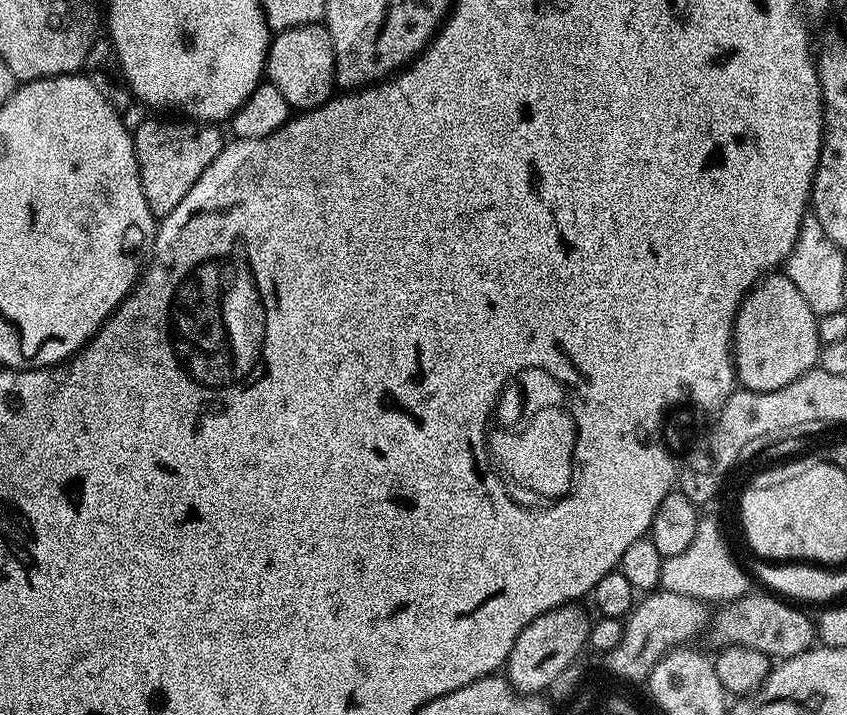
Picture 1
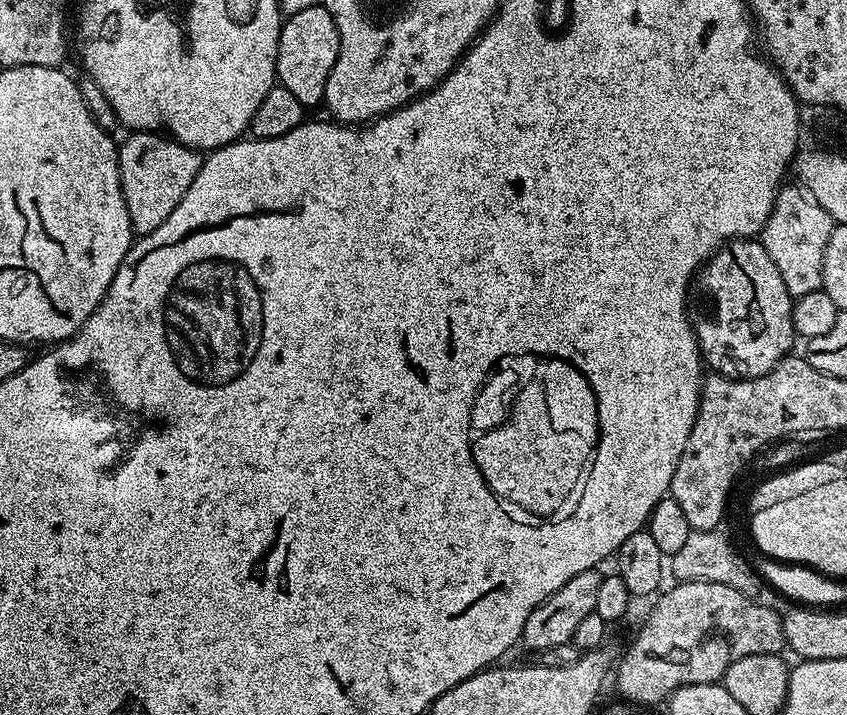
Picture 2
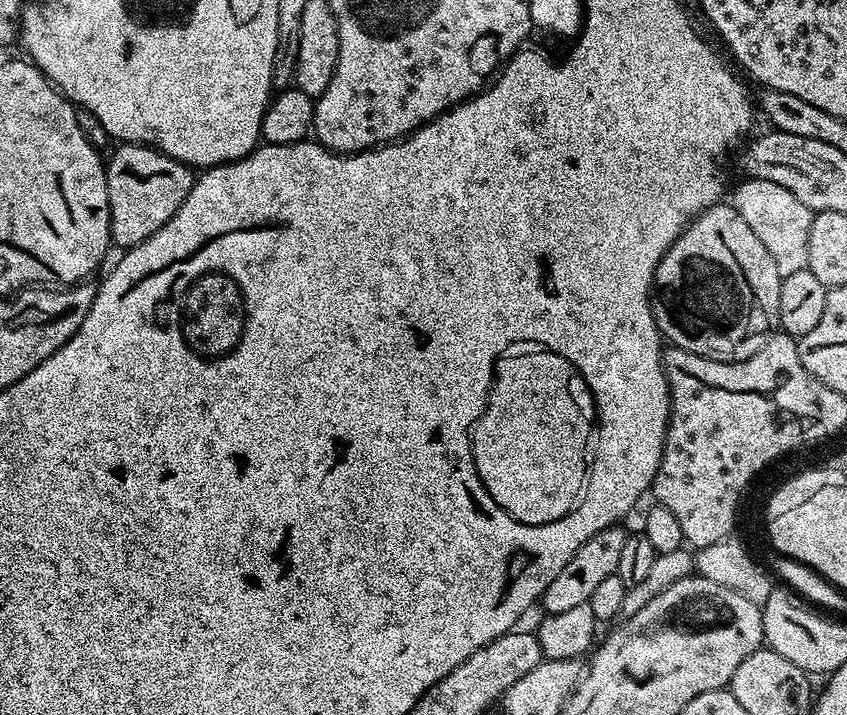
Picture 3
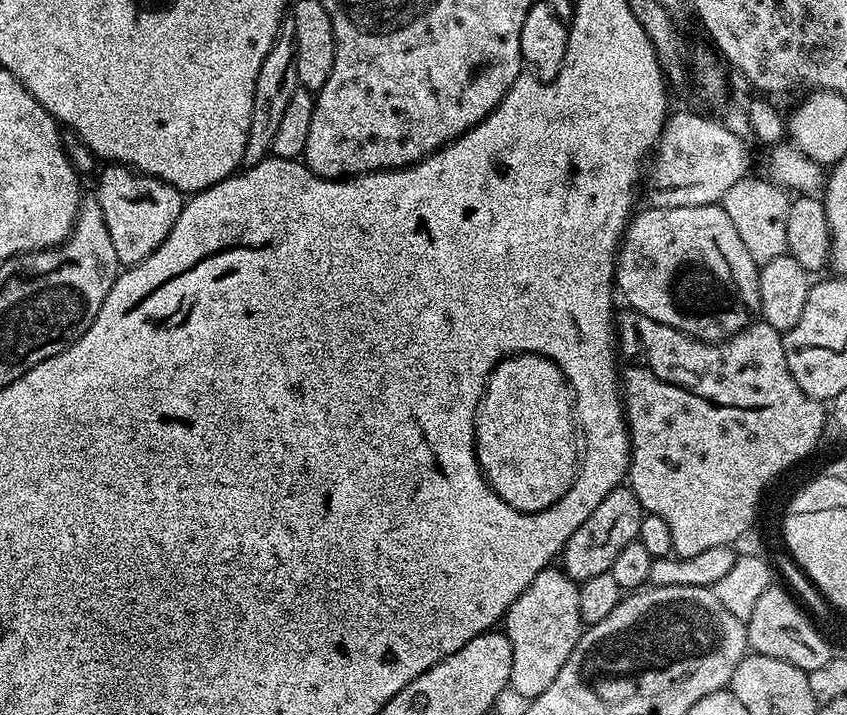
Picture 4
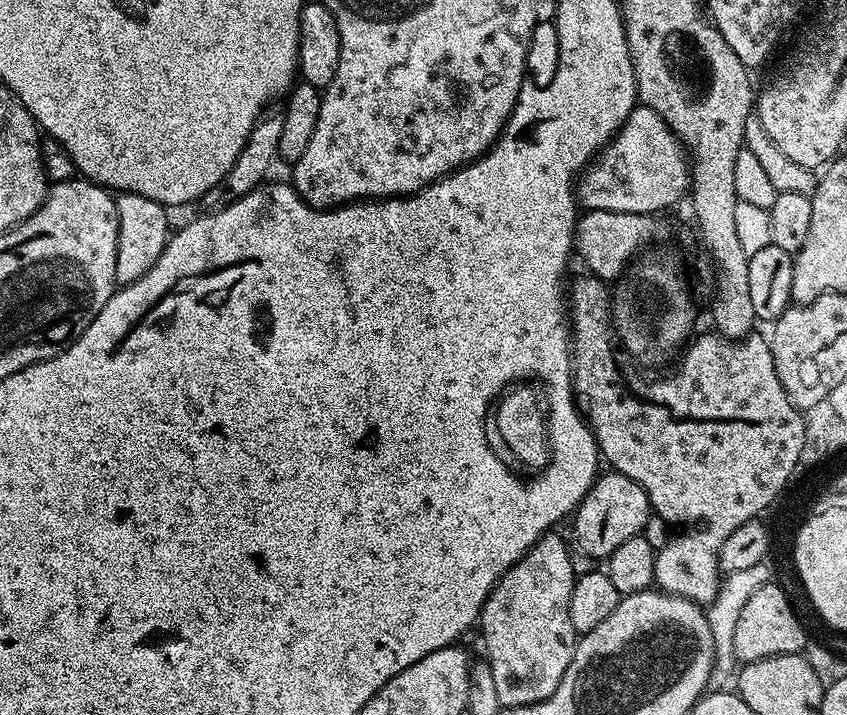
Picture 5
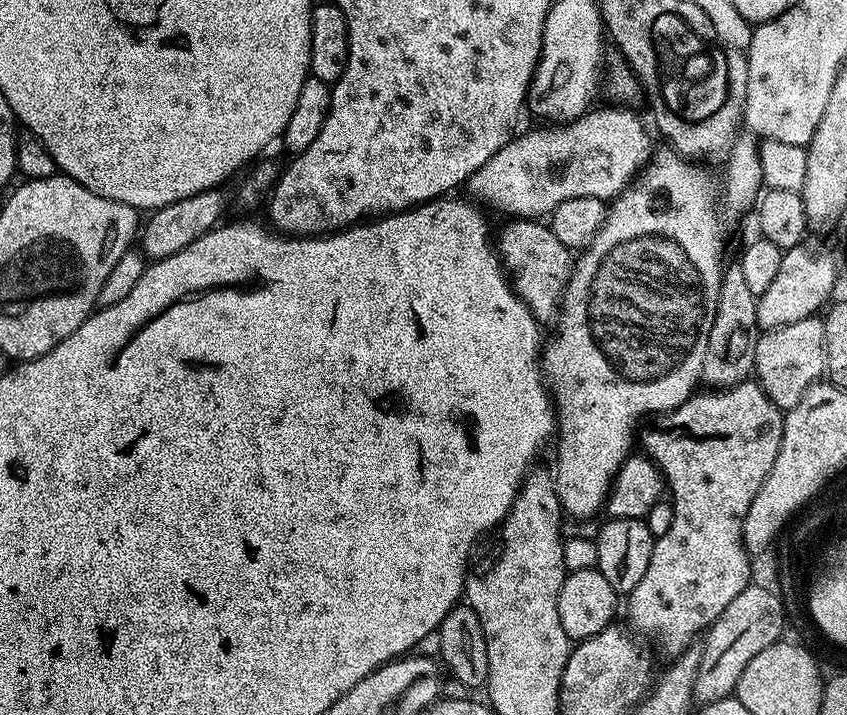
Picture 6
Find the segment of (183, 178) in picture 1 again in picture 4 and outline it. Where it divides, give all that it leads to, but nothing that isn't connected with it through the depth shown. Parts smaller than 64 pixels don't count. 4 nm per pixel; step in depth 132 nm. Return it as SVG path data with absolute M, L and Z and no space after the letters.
M113 163L105 168L108 169L100 176L94 198L100 203L106 230L110 230L114 254L118 254L121 265L140 264L168 237L184 209L185 197L172 184L145 172L137 172L131 166Z

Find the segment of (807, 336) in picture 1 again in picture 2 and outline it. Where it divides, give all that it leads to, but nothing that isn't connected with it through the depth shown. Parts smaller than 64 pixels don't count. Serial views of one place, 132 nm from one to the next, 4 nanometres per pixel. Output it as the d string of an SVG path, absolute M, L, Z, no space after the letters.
M741 238L739 240L729 240L724 245L724 264L722 264L722 268L724 268L724 368L719 375L729 376L731 380L758 378L762 374L774 370L774 366L778 366L778 362L793 351L792 343L797 343L798 337L792 321L792 301L794 297L786 290L786 286L782 282L782 274L778 274L778 266L774 266L774 262L770 262L770 254L766 254L763 243L759 239Z

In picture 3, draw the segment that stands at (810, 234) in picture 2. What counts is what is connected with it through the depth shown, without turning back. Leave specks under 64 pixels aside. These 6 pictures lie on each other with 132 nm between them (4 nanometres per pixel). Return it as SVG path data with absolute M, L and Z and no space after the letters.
M751 178L741 179L736 193L730 197L732 207L742 214L742 222L754 230L758 242L770 250L770 258L774 258L774 266L778 266L780 277L786 277L808 266L808 238L813 211L805 203L798 202L784 184L766 182Z

